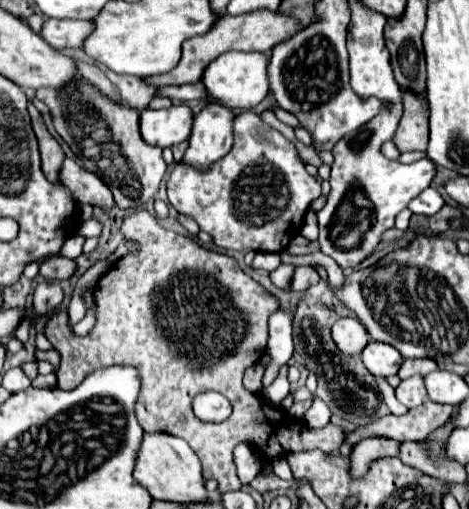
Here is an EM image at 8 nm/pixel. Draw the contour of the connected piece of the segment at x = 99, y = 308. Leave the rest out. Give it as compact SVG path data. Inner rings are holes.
M133 211L125 215L121 233L125 239L137 243L137 251L117 259L105 277L97 281L93 291L93 309L97 321L91 333L85 337L73 333L67 307L59 307L47 317L43 333L61 355L59 369L65 369L65 379L57 379L59 389L75 389L91 371L99 367L137 365L141 373L141 395L135 409L141 427L145 433L169 433L173 437L185 439L201 459L205 479L215 479L219 483L219 493L241 489L241 481L233 463L233 449L239 443L249 443L259 453L259 457L269 461L287 457L297 451L321 449L325 453L333 453L341 447L345 435L339 425L329 423L323 429L311 429L305 423L289 417L287 411L283 417L281 407L271 407L263 397L247 391L239 381L243 379L251 361L257 361L263 355L267 345L267 319L279 307L277 297L245 275L233 257L203 249L191 237L161 227L157 217L149 211ZM201 391L223 393L233 405L231 417L221 423L205 423L195 419L191 411L191 393Z

